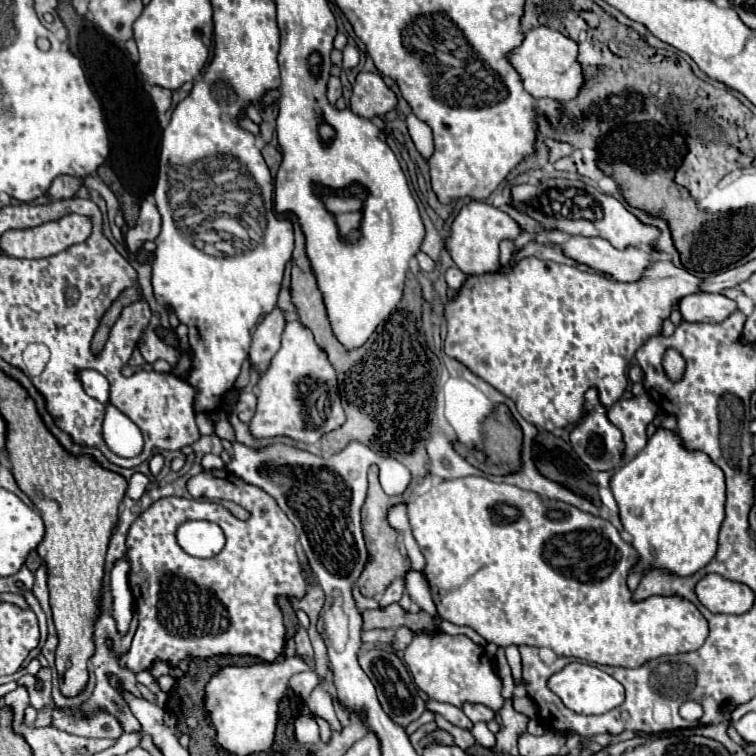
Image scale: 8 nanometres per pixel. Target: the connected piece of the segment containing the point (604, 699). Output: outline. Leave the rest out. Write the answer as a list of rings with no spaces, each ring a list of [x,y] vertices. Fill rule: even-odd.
[[[573,661],[565,665],[561,671],[553,673],[547,685],[563,701],[567,709],[581,715],[603,715],[625,701],[625,687],[615,677],[611,677],[609,673],[601,671],[595,665],[585,665],[581,661]]]

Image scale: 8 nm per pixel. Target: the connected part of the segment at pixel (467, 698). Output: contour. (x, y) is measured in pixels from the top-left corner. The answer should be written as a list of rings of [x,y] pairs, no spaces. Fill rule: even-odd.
[[[443,631],[415,633],[413,641],[405,649],[405,663],[417,687],[435,701],[451,703],[455,707],[463,707],[463,703],[481,703],[493,711],[501,711],[505,707],[505,699],[501,695],[503,681],[497,665],[493,663],[493,655],[465,635],[453,637]]]

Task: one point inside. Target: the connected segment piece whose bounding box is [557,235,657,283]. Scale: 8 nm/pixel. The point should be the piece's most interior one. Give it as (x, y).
(628, 265)

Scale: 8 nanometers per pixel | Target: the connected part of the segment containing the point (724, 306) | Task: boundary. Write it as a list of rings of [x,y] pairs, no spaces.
[[[697,293],[681,299],[681,319],[687,323],[721,323],[737,311],[737,303],[723,293]]]

